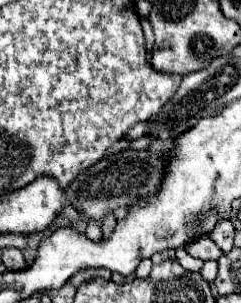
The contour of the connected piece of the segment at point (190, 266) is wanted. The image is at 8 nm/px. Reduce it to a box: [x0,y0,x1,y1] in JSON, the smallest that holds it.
[177,249,203,273]

